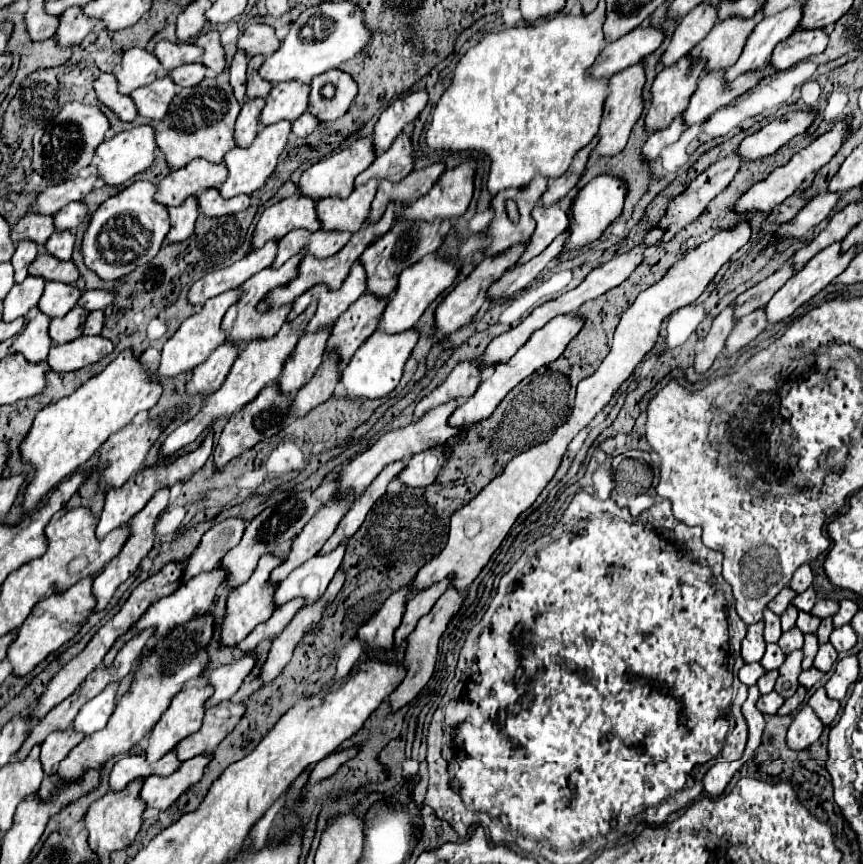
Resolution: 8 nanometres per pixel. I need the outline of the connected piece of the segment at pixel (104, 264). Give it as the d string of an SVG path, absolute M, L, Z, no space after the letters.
M135 181L127 185L117 195L109 197L91 217L91 223L83 235L83 259L85 265L95 271L101 279L113 281L135 267L149 263L157 251L165 235L169 233L169 213L167 207L155 201L157 185L151 181Z

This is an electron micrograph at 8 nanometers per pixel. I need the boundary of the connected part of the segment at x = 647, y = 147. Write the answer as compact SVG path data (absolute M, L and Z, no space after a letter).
M677 117L677 119L673 119L673 123L671 123L667 129L661 129L661 131L653 133L653 135L645 141L645 145L643 145L643 159L645 159L645 163L653 163L655 159L659 159L661 151L663 151L667 145L675 143L683 131L685 131L685 125L683 125L683 121Z

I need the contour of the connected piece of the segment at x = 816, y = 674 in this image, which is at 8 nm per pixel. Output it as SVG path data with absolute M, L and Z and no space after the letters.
M811 667L811 669L807 669L807 671L803 671L801 675L799 675L799 683L803 685L803 687L807 687L807 689L811 689L817 681L821 681L825 677L825 673L821 671L821 669L817 669L817 667Z

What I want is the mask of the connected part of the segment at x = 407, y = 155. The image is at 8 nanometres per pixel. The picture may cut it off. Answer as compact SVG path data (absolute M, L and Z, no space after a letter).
M401 133L393 145L375 157L375 161L355 179L355 187L367 183L369 179L387 179L391 183L399 183L405 175L413 171L413 149L407 133Z

